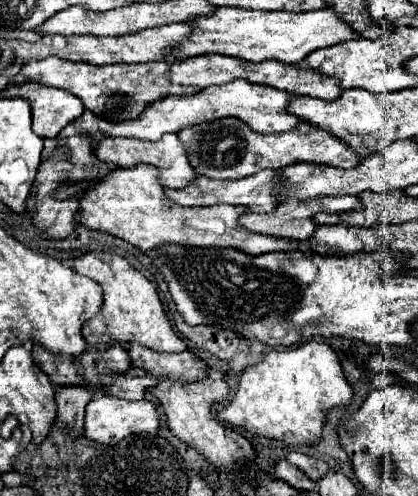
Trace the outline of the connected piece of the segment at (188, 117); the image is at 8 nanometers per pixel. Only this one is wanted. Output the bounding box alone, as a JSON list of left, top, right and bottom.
[74,80,304,140]

